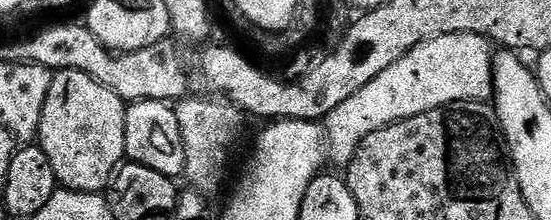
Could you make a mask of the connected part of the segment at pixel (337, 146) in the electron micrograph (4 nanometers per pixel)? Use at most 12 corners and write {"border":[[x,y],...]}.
{"border":[[493,45],[414,46],[326,117],[347,165],[374,130],[453,102],[491,101]]}

